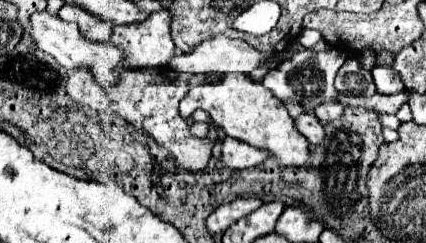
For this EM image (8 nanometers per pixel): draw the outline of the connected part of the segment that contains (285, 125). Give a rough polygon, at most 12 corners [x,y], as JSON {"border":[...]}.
{"border":[[244,73],[192,87],[188,119],[306,167],[310,145],[286,105]]}

